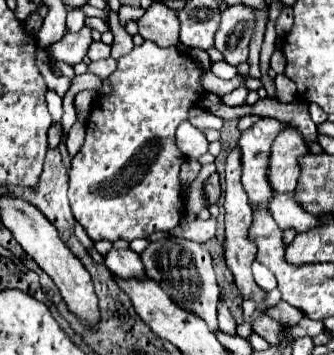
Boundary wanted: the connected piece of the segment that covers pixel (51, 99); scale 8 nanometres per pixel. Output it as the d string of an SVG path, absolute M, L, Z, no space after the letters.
M48 91L46 93L46 102L50 115L52 117L52 124L61 124L63 115L62 98L58 96L56 92Z

